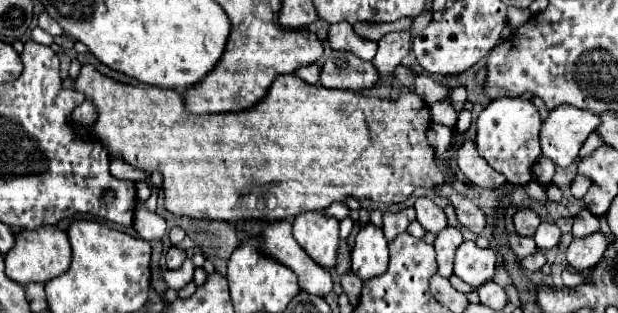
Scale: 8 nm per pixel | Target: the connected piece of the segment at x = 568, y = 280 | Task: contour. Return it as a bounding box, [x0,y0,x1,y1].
[563,271,589,287]

